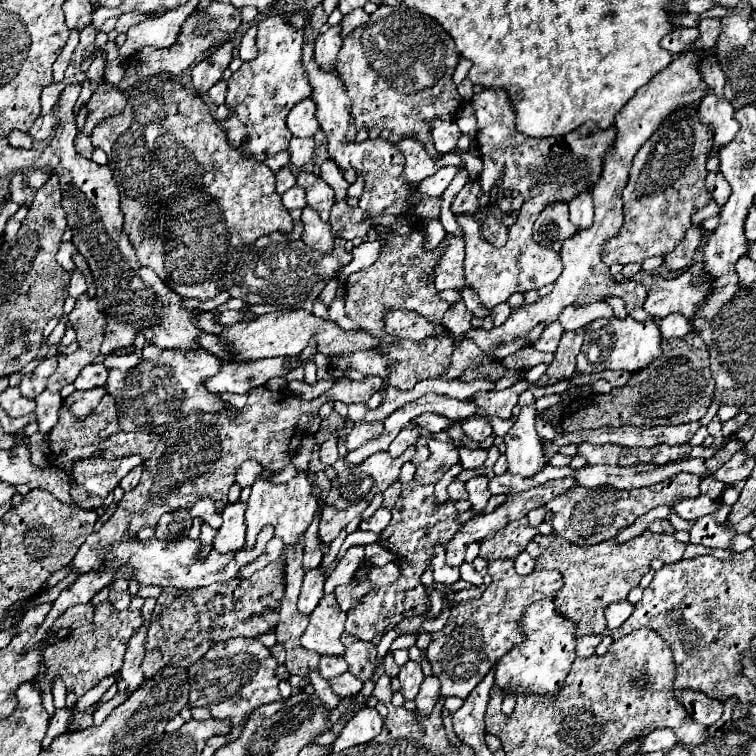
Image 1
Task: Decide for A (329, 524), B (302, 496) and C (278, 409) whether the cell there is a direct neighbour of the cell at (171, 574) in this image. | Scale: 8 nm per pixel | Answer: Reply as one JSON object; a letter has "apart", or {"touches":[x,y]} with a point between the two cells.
{"A":"apart","B":{"touches":[258,534]},"C":{"touches":[107,549]}}

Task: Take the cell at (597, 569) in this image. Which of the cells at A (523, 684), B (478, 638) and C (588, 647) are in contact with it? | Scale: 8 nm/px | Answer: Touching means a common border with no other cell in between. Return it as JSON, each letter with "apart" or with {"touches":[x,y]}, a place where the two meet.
{"A":{"touches":[564,618]},"B":{"touches":[558,571]},"C":{"touches":[588,634]}}

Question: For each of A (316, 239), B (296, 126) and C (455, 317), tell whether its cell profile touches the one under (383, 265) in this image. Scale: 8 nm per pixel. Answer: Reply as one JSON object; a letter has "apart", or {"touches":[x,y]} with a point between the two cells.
{"A":"apart","B":"apart","C":{"touches":[444,314]}}

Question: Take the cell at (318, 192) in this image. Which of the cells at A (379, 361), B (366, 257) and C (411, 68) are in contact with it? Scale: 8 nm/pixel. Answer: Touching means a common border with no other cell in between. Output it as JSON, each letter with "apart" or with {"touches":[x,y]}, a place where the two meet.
{"A":"apart","B":"apart","C":"apart"}

